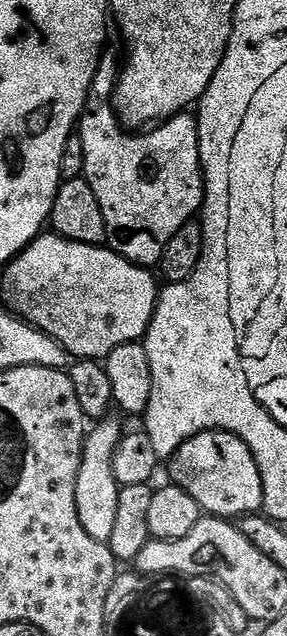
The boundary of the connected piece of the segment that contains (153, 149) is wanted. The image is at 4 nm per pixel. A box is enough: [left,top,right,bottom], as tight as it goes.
[79,52,205,267]

